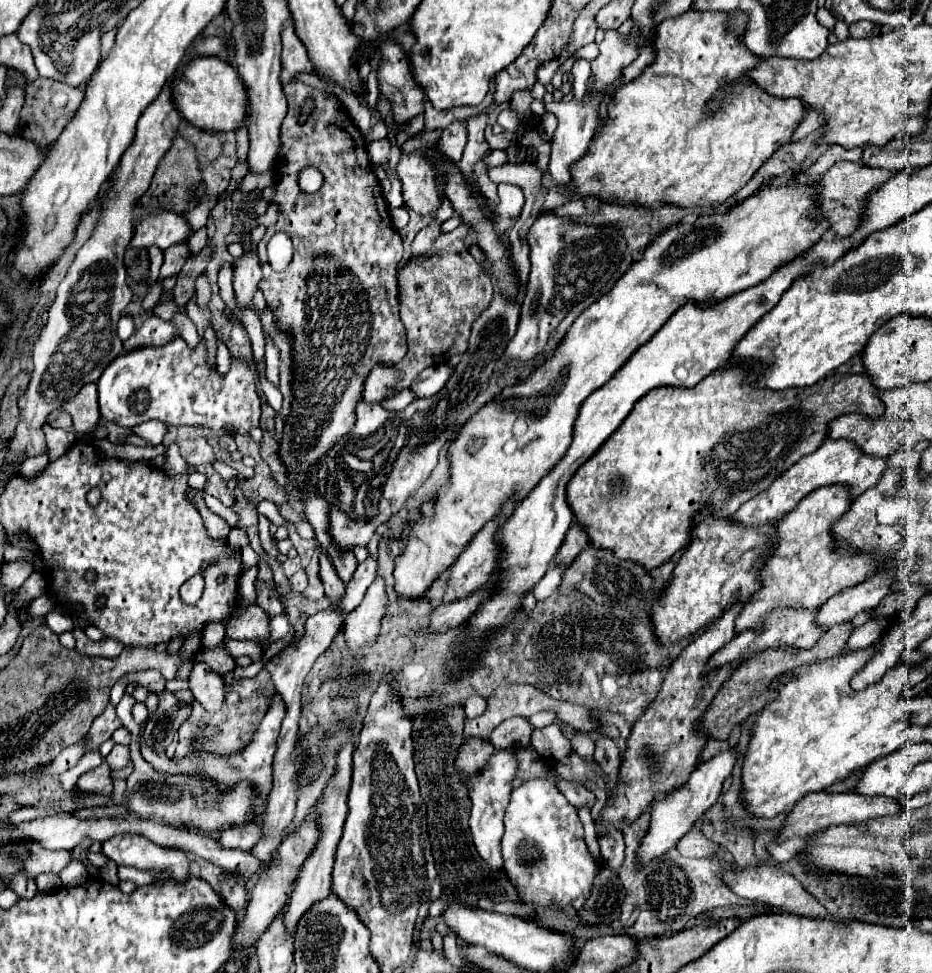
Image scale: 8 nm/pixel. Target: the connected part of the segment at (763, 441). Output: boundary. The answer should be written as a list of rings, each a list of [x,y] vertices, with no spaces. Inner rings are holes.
[[[732,366],[732,368],[724,368],[718,374],[710,374],[704,380],[700,380],[700,384],[696,384],[694,388],[656,388],[652,392],[648,392],[648,396],[644,396],[640,402],[636,402],[636,408],[632,410],[632,416],[628,416],[628,420],[624,420],[622,428],[618,428],[612,436],[612,440],[608,440],[608,444],[604,444],[600,448],[600,452],[596,452],[596,456],[592,456],[592,460],[588,460],[584,466],[578,468],[578,472],[572,476],[572,480],[568,482],[566,488],[566,500],[568,506],[572,508],[574,516],[576,516],[576,524],[582,526],[588,532],[590,544],[598,550],[610,550],[614,552],[616,558],[620,560],[632,560],[632,562],[640,562],[644,568],[654,570],[658,566],[662,566],[664,562],[668,562],[678,550],[688,546],[688,522],[692,520],[692,516],[706,506],[708,510],[712,510],[714,518],[730,518],[744,502],[748,502],[750,498],[754,498],[756,494],[760,494],[762,490],[766,490],[778,476],[782,476],[786,470],[790,470],[800,458],[812,454],[824,440],[828,434],[828,422],[832,418],[838,418],[842,414],[864,414],[868,418],[878,418],[884,412],[884,404],[878,398],[876,388],[872,388],[870,378],[866,374],[834,374],[830,378],[824,378],[820,382],[816,382],[814,386],[808,388],[790,388],[790,390],[760,390],[760,388],[752,388],[756,382],[756,372],[740,368],[740,366]]]

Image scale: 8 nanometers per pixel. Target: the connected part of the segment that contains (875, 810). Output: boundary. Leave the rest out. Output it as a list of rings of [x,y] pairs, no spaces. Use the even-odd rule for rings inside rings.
[[[810,792],[808,796],[804,796],[804,800],[800,800],[800,804],[794,804],[792,808],[788,808],[786,812],[786,820],[784,826],[778,830],[780,836],[776,838],[778,844],[768,844],[768,854],[776,860],[776,862],[784,862],[794,858],[806,844],[804,840],[808,840],[810,834],[824,830],[828,826],[838,826],[838,824],[860,824],[860,822],[868,822],[872,818],[878,816],[892,816],[894,812],[900,812],[900,804],[898,800],[892,798],[884,798],[884,796],[860,796],[860,794],[830,794],[830,792]]]

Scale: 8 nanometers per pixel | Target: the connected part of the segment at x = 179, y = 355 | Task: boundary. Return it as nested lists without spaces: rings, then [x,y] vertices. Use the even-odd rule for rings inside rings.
[[[176,338],[168,342],[162,348],[140,348],[134,352],[126,352],[118,356],[100,376],[98,380],[98,392],[100,392],[100,416],[104,420],[116,422],[120,426],[132,428],[136,424],[142,424],[146,420],[160,420],[164,424],[200,424],[216,432],[224,432],[226,426],[234,426],[236,434],[248,436],[248,430],[252,426],[258,426],[260,420],[260,392],[256,388],[258,372],[256,364],[246,364],[242,360],[232,358],[232,368],[228,376],[220,376],[216,370],[210,370],[206,364],[206,350],[204,340],[196,346],[196,350],[190,350],[182,338]]]

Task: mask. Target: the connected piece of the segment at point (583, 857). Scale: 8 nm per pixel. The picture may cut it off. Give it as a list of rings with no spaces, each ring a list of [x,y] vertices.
[[[544,778],[522,782],[510,796],[504,828],[504,870],[528,904],[566,906],[578,896],[590,896],[596,862],[584,842],[584,828],[576,808],[568,804],[554,782]]]

